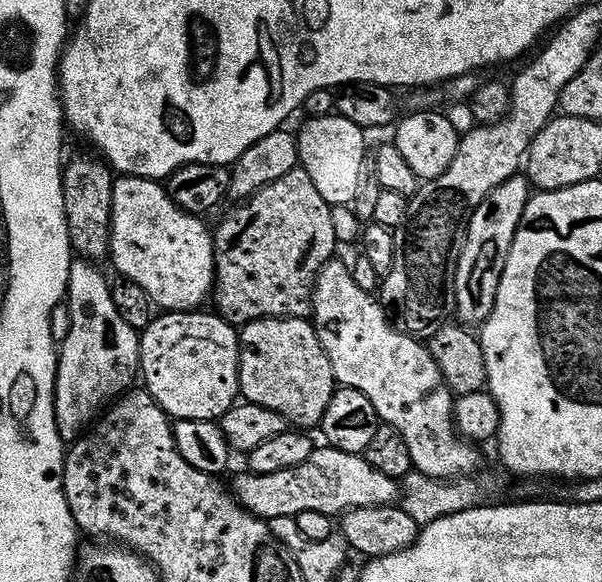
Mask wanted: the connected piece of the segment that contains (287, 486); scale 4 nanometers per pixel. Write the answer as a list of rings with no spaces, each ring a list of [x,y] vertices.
[[[326,448],[319,460],[311,460],[305,465],[291,467],[270,473],[246,472],[237,481],[235,496],[250,513],[270,522],[281,517],[296,519],[303,511],[319,511],[336,518],[350,509],[367,507],[396,506],[399,485],[396,480],[383,471],[375,471],[369,460],[359,453],[344,453],[338,449]]]

